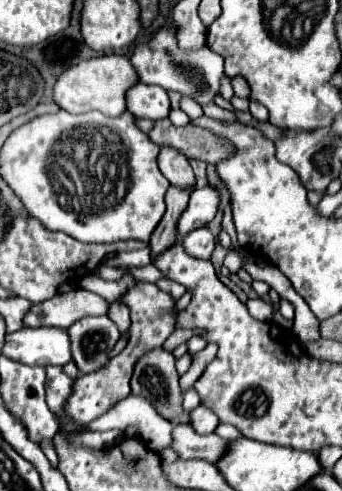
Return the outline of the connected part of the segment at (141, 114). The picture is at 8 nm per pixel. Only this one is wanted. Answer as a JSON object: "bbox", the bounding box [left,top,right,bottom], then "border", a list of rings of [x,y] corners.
{"bbox":[127,82,169,120],"border":[[[137,82],[131,92],[127,92],[127,112],[135,114],[135,118],[159,120],[169,114],[169,108],[169,96],[159,86]]]}

